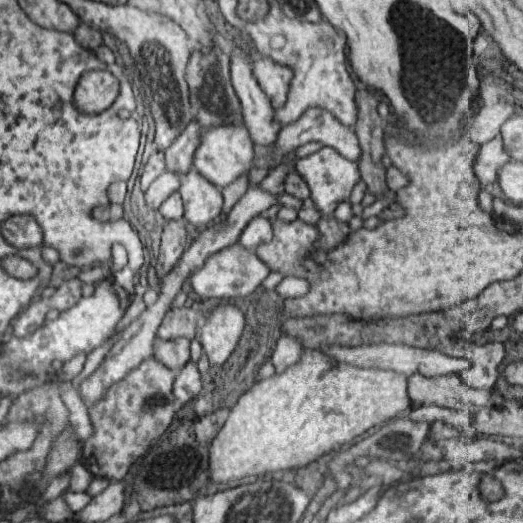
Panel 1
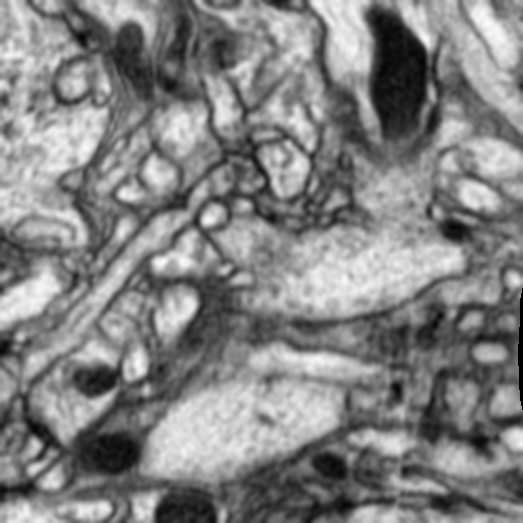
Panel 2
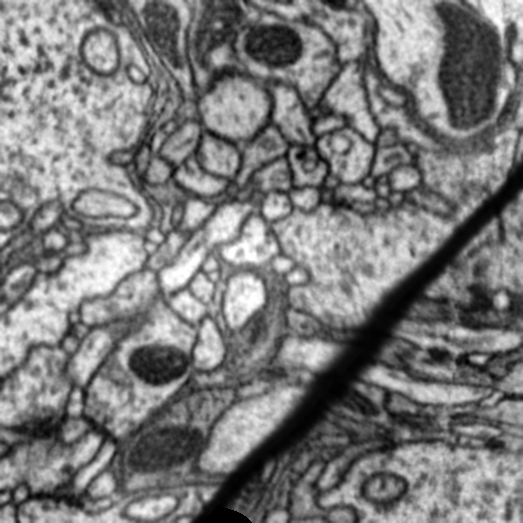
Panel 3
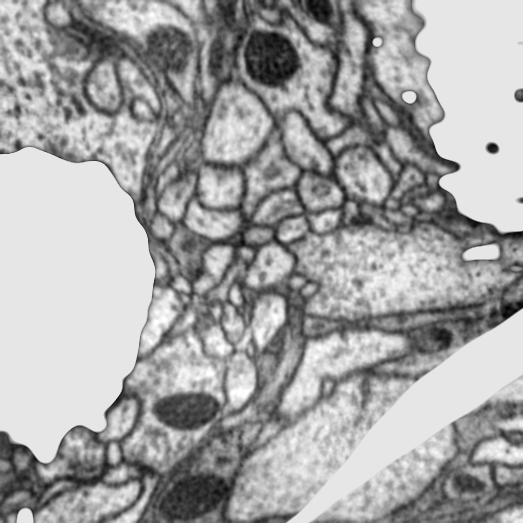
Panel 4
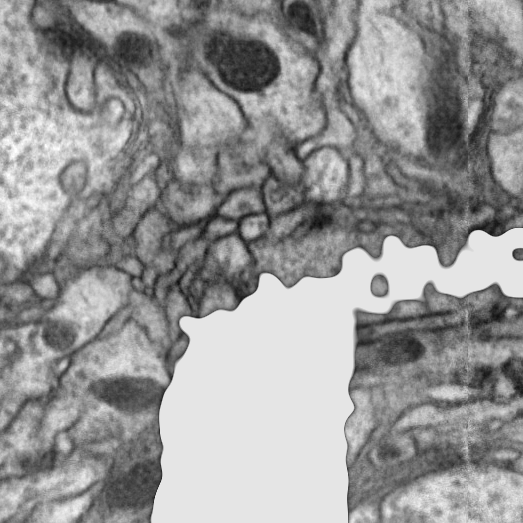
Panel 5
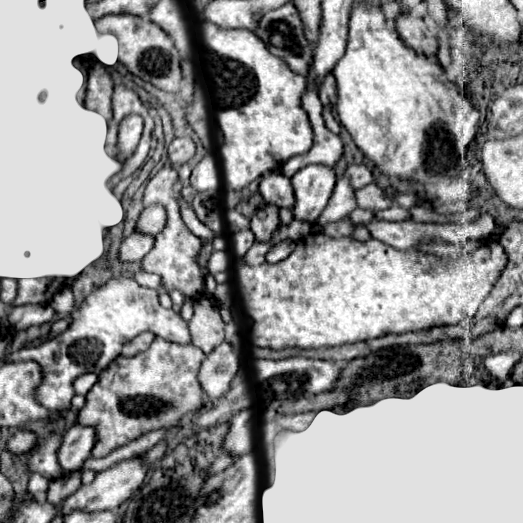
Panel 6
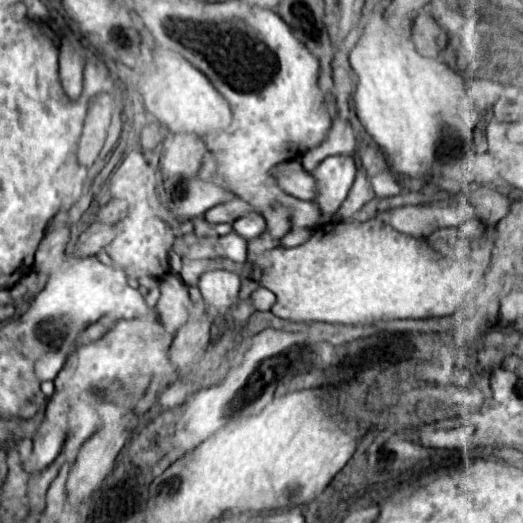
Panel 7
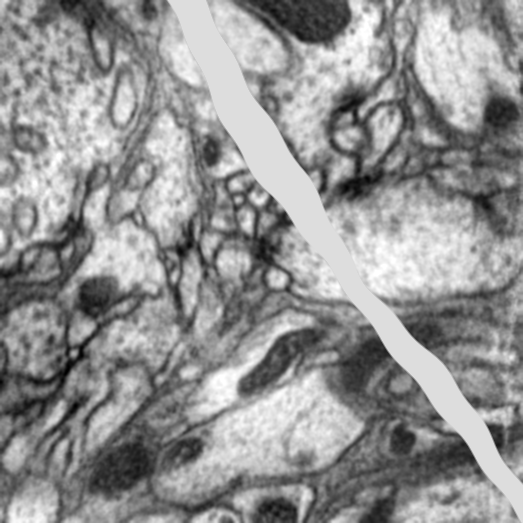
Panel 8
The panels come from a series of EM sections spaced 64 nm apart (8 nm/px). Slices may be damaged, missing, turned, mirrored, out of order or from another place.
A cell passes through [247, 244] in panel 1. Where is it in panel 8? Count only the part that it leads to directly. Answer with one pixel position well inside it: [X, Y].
[260, 194]

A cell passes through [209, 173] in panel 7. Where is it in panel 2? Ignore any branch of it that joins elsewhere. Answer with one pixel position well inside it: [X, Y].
[194, 171]

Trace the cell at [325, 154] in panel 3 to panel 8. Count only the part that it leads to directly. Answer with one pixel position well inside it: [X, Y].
[387, 121]

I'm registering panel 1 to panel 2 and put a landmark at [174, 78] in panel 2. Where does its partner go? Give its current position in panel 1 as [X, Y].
[207, 94]

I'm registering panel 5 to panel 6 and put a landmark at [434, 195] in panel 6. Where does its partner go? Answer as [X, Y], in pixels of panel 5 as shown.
[440, 183]

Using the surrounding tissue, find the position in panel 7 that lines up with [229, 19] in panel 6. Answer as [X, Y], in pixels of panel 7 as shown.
[258, 2]

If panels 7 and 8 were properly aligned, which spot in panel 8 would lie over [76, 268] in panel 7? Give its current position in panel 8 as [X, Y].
[116, 228]

